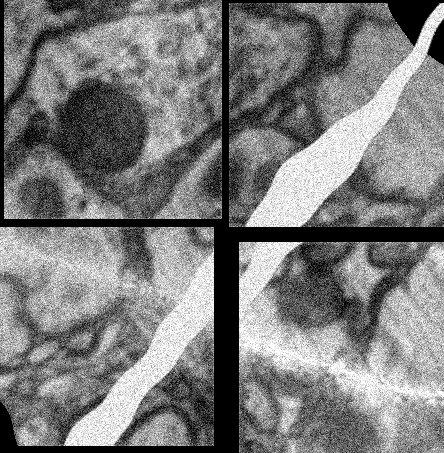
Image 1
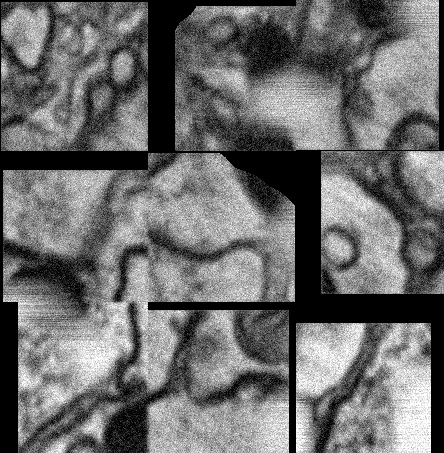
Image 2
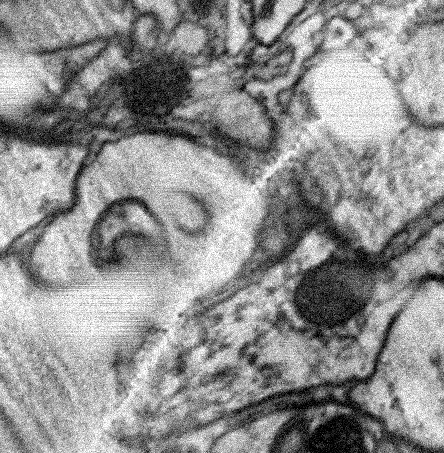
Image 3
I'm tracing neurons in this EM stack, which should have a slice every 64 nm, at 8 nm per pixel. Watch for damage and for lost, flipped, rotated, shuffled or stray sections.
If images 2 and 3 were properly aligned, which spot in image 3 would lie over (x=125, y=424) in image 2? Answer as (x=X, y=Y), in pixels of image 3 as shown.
(x=338, y=427)

